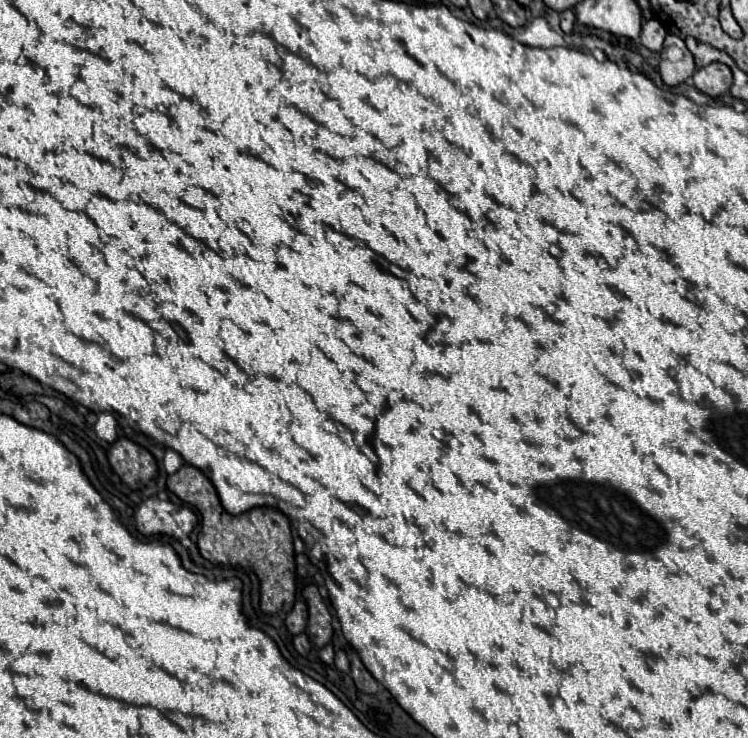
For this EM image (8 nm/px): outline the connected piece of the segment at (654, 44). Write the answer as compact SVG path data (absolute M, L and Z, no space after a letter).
M652 19L652 21L646 21L646 23L642 25L640 41L642 41L642 45L648 47L650 51L660 51L660 49L662 49L664 35L666 35L666 29L662 27L662 23L656 21L656 19Z

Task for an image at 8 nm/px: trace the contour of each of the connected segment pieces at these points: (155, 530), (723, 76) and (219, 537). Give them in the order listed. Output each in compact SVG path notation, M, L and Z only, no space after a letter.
M148 497L136 509L136 529L150 535L170 535L176 539L184 539L194 529L196 513L190 507L174 505L172 501L160 501L158 497Z
M710 63L708 67L696 69L694 85L706 93L708 97L716 99L724 95L732 85L732 71L724 63Z
M192 465L180 467L174 475L168 477L168 489L178 495L182 501L192 505L196 511L202 515L202 531L198 537L198 549L202 557L206 557L212 563L224 563L224 565L242 565L250 567L258 577L260 577L260 593L262 593L262 611L266 613L278 613L278 611L292 611L294 607L294 597L296 597L296 561L294 561L294 537L292 537L292 527L290 519L276 507L254 507L242 515L230 515L218 495L210 479Z

